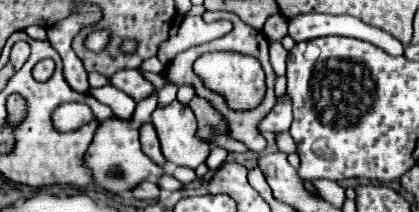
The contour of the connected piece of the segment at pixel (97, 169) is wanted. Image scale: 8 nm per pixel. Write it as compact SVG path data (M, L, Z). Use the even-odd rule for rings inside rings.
M157 93L137 105L135 117L129 125L123 123L121 119L105 119L99 123L83 161L93 175L93 181L107 193L121 195L125 191L133 191L145 179L161 179L161 175L165 175L165 169L153 163L141 151L141 143L139 143L139 127L151 119L151 113L155 111L155 107L157 107Z

